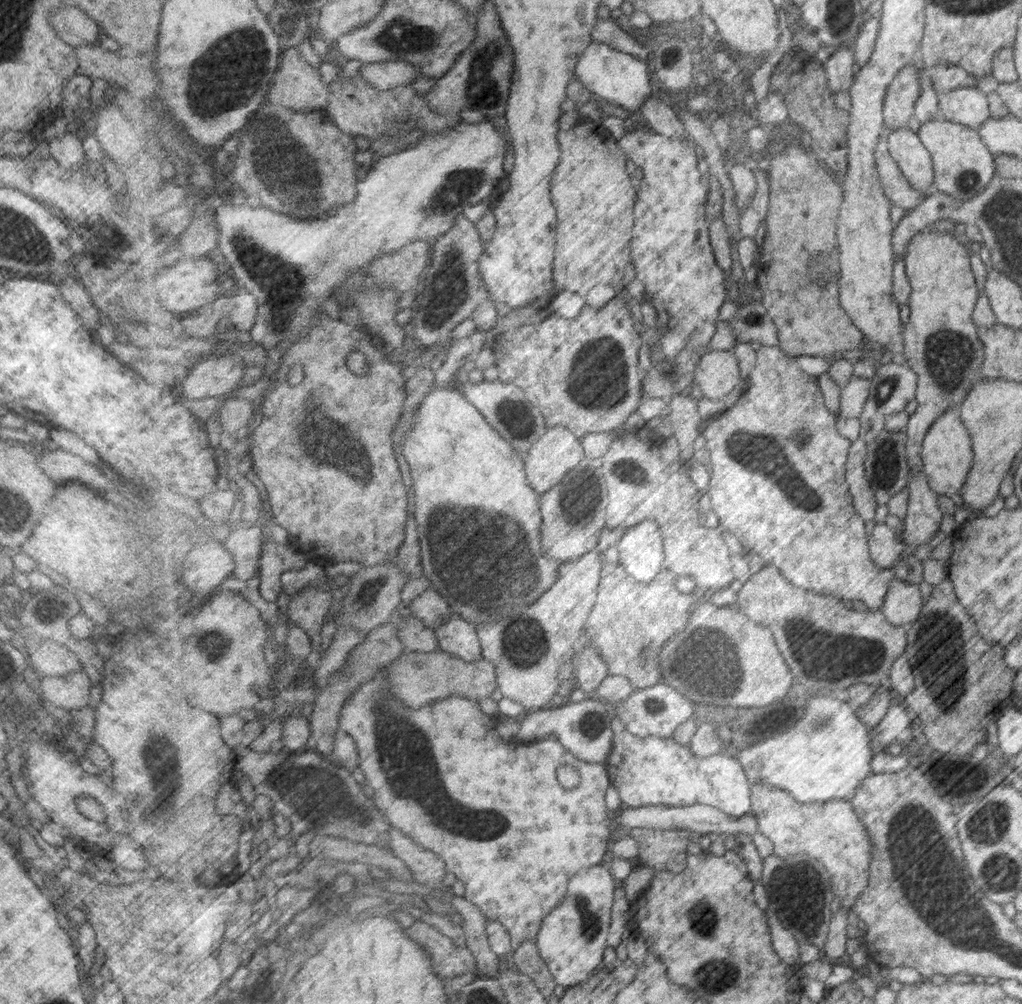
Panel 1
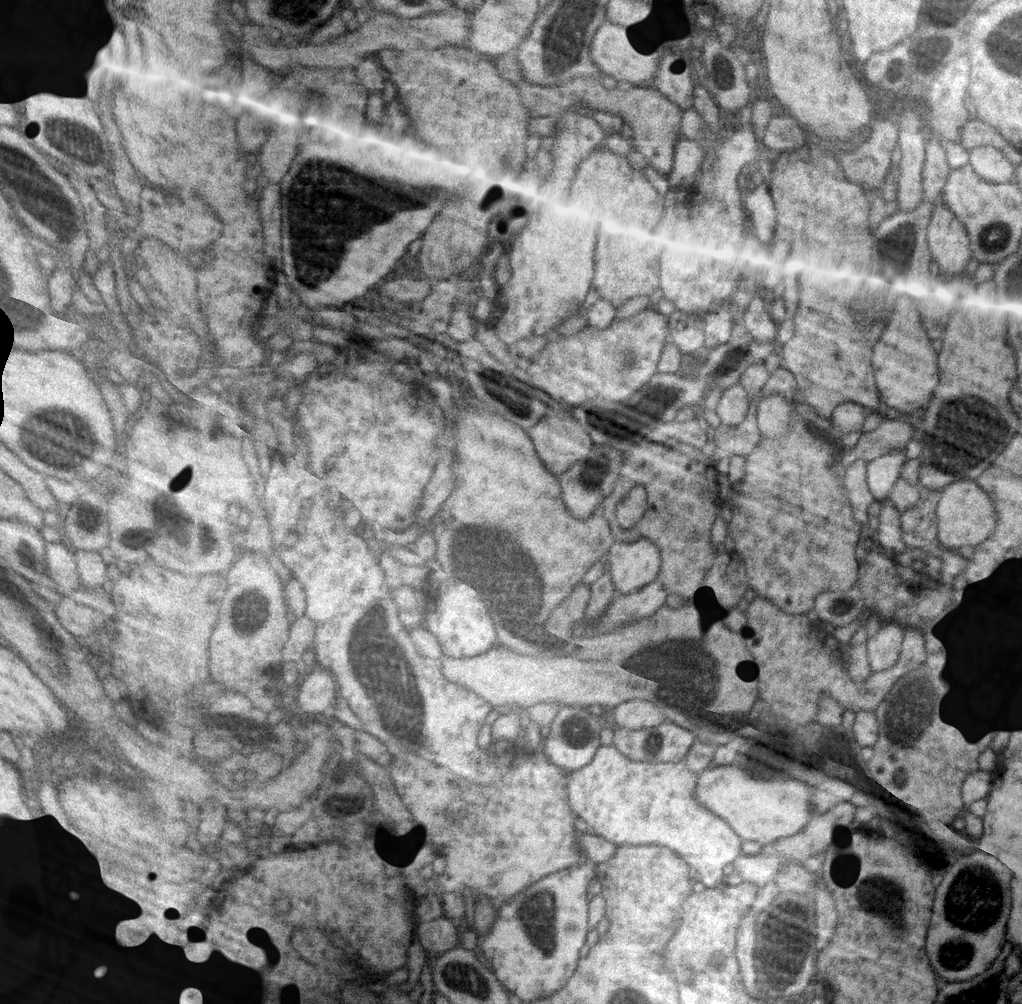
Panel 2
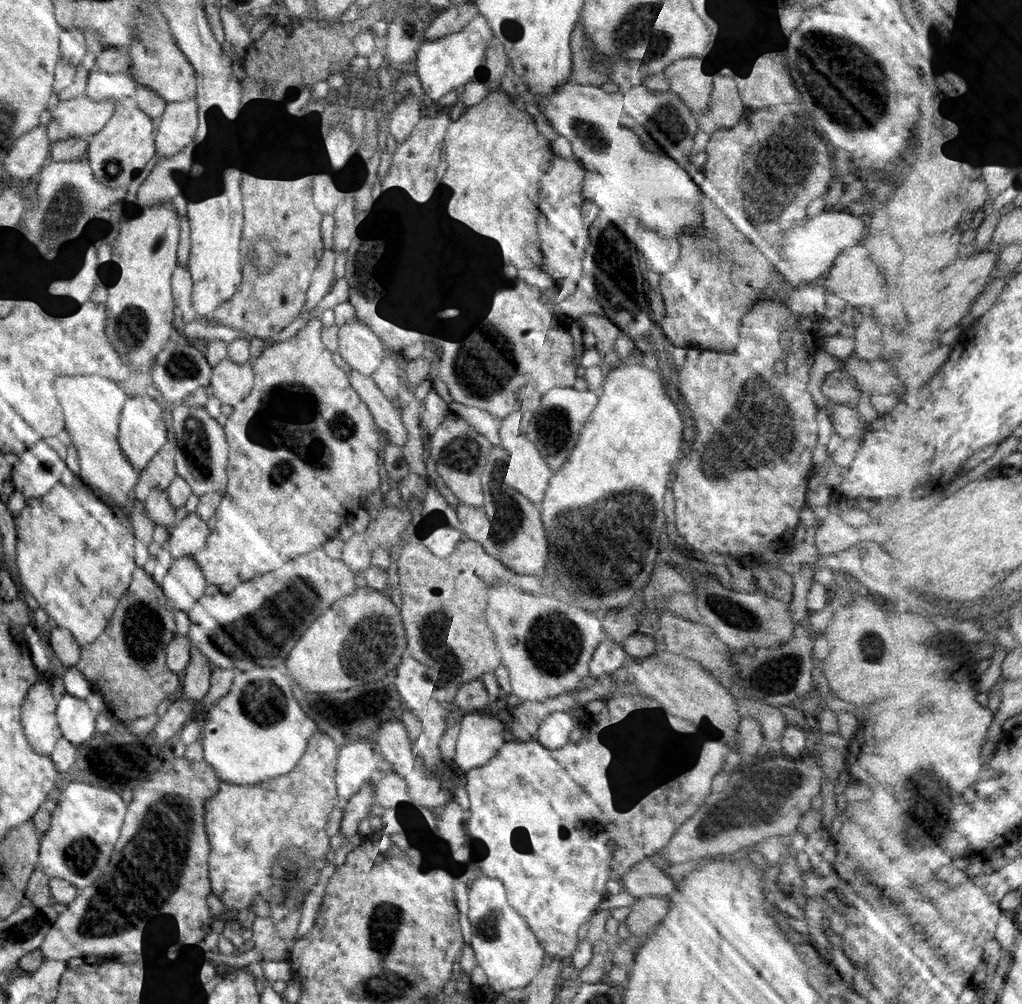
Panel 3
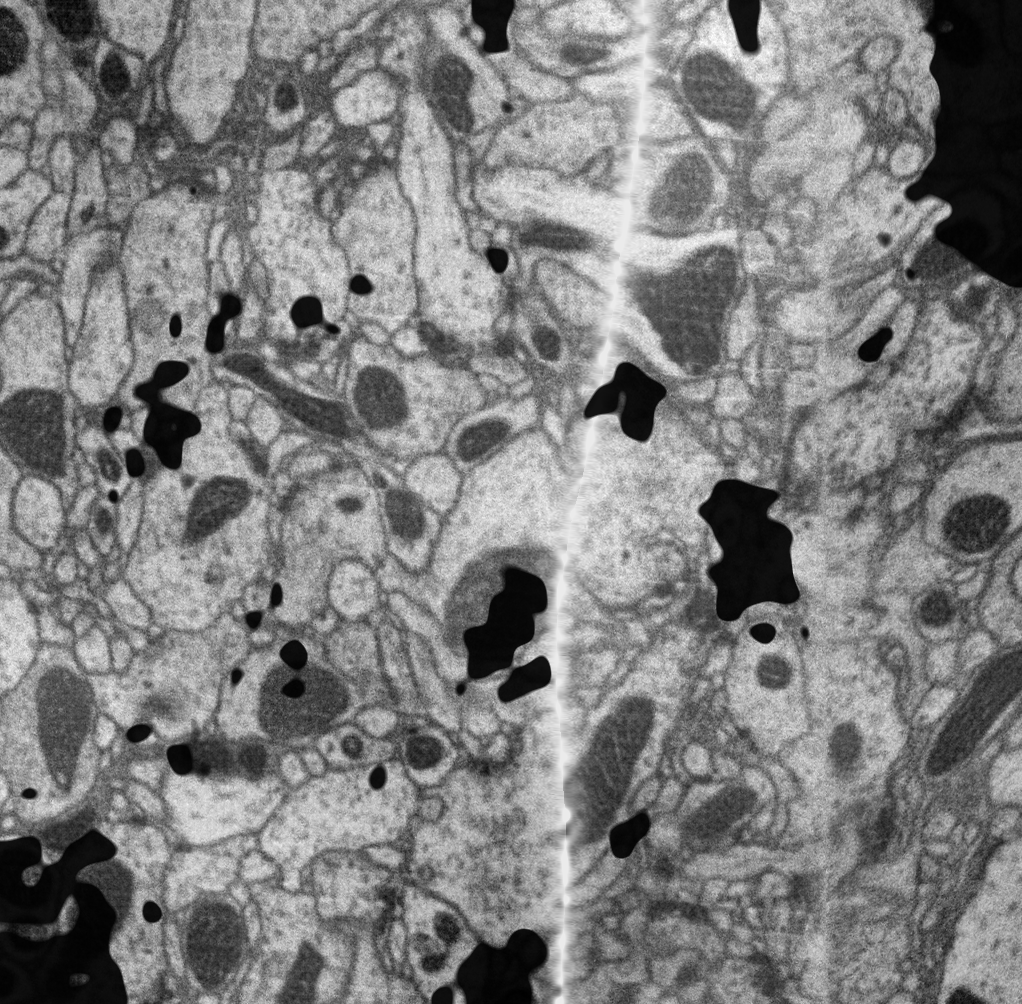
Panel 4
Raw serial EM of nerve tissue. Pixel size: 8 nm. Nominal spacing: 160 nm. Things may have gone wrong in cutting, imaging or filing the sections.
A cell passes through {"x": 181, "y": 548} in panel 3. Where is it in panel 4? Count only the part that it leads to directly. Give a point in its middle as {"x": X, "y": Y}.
{"x": 126, "y": 609}

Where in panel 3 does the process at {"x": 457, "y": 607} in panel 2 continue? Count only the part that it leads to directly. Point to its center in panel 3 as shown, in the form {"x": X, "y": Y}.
{"x": 607, "y": 656}

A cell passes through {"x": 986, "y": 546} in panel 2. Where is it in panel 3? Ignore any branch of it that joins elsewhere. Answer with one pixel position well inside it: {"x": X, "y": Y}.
{"x": 92, "y": 404}

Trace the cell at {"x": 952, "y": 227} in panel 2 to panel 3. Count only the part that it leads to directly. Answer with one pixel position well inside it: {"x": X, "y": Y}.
{"x": 177, "y": 123}

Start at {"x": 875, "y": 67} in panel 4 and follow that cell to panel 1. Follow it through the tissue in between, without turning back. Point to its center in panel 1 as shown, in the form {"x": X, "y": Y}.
{"x": 74, "y": 27}

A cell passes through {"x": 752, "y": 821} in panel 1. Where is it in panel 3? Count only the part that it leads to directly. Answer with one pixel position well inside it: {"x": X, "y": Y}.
{"x": 390, "y": 792}

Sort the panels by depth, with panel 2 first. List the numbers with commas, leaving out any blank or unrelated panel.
2, 4, 1, 3

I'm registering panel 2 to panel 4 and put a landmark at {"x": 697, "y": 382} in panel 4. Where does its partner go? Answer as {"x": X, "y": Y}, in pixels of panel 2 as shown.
{"x": 305, "y": 301}

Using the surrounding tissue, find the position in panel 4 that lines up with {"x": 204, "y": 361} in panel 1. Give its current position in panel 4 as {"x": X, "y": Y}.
{"x": 776, "y": 387}

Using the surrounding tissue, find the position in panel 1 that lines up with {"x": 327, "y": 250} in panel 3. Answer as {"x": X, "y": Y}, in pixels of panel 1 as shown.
{"x": 749, "y": 269}

